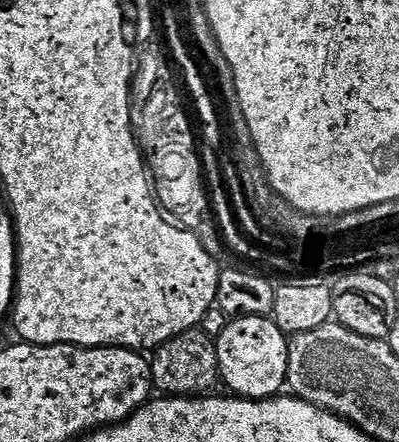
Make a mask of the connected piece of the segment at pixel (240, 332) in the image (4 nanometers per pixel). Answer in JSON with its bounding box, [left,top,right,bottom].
[217,317,290,398]

